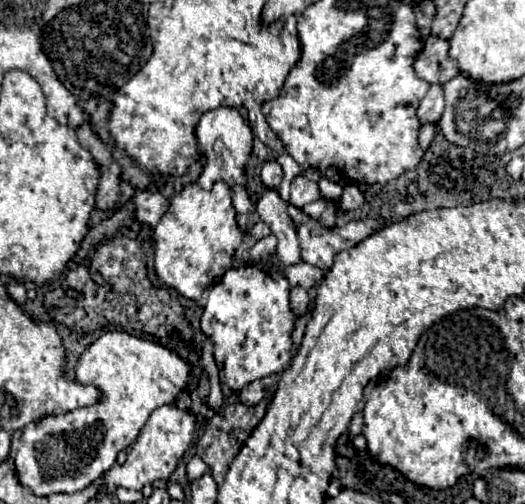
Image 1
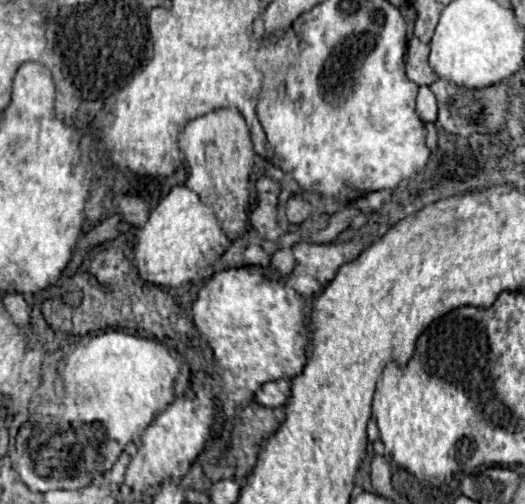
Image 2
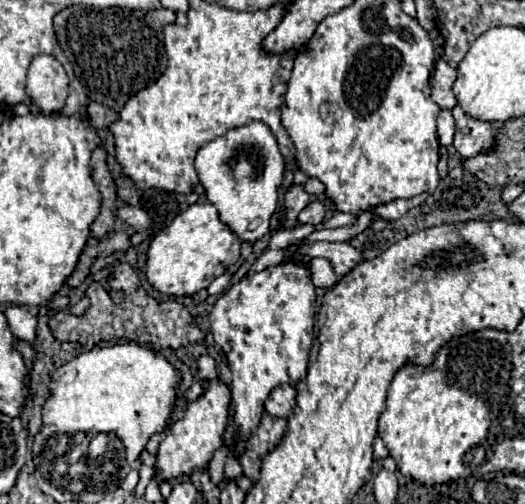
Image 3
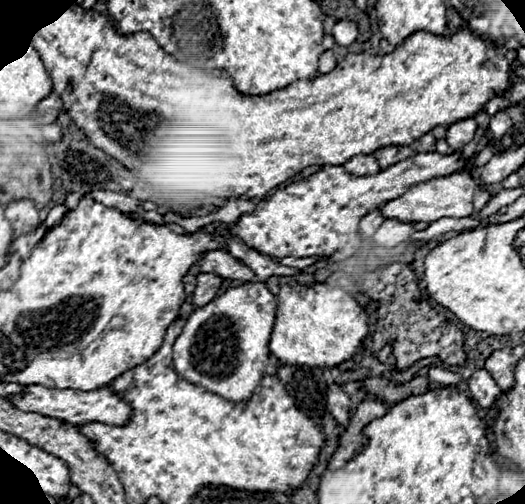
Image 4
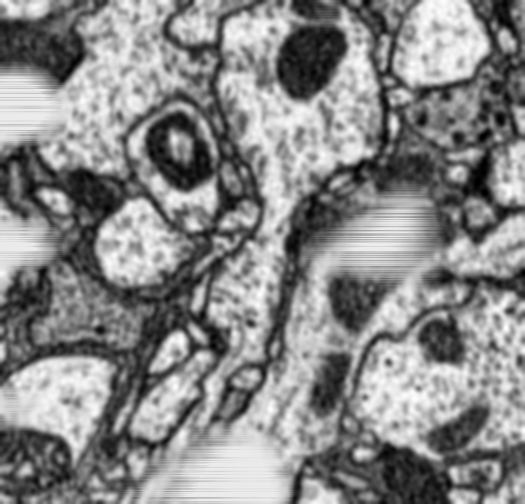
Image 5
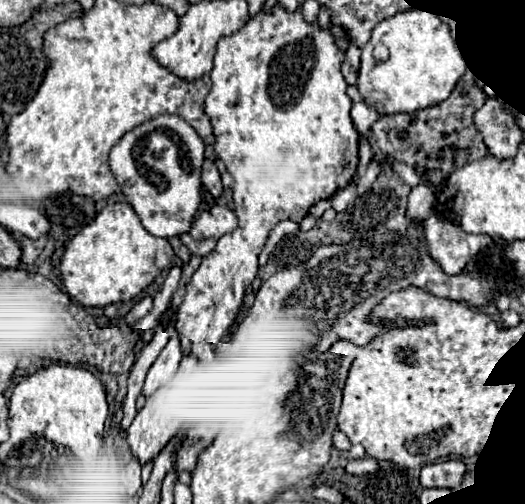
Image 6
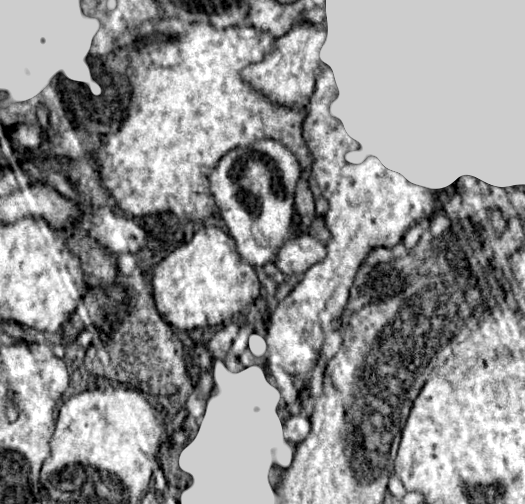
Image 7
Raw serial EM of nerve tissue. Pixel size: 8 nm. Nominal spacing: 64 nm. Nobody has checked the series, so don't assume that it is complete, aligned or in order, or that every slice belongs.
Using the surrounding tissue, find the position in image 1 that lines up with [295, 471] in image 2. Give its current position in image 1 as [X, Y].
[265, 466]

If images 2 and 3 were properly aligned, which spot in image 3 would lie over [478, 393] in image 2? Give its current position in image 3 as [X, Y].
[498, 406]

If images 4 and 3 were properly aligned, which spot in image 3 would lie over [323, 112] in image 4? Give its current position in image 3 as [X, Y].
[349, 415]

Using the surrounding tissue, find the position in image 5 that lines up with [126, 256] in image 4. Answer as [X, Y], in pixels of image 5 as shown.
[310, 146]

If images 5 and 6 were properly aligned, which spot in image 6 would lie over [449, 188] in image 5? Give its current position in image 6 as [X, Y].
[418, 214]

